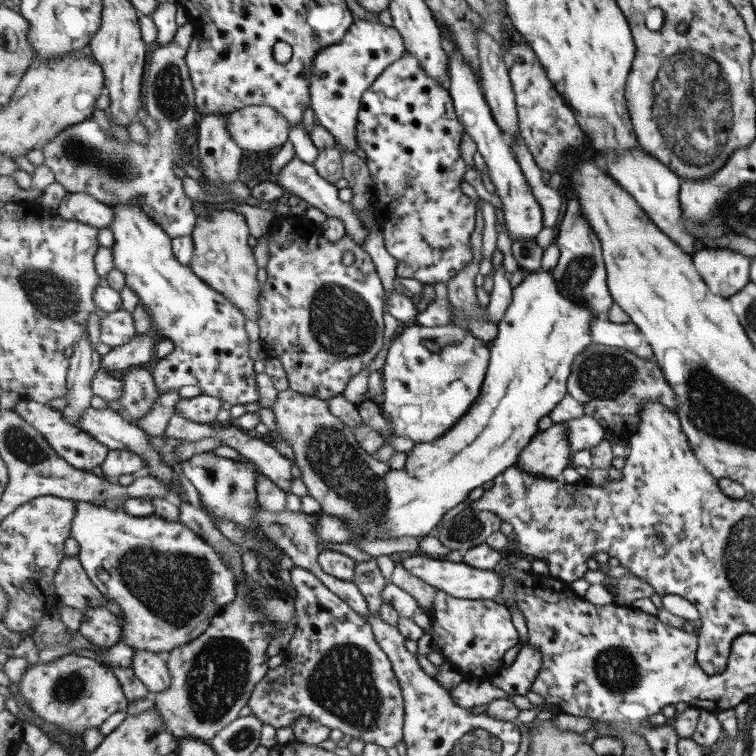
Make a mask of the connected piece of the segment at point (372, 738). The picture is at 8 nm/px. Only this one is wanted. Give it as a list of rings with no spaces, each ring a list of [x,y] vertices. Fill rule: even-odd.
[[[295,567],[291,571],[291,580],[291,599],[296,606],[298,627],[286,650],[284,662],[269,670],[267,677],[255,687],[249,706],[252,714],[275,728],[292,727],[299,717],[311,717],[329,728],[338,728],[352,738],[359,738],[365,744],[374,742],[385,748],[399,746],[404,741],[406,698],[390,658],[377,642],[368,616],[353,610],[313,571]]]

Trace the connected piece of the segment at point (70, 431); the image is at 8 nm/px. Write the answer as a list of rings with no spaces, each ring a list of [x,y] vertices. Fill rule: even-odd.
[[[20,398],[15,404],[15,412],[19,413],[29,424],[32,424],[39,432],[46,436],[52,447],[79,470],[91,470],[95,466],[101,466],[107,458],[110,448],[99,442],[92,434],[85,432],[79,426],[69,424],[62,415],[61,410],[51,409],[47,404],[41,404],[26,398]]]

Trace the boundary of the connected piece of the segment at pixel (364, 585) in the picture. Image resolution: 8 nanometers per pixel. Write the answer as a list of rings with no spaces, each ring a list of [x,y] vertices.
[[[361,562],[355,568],[353,582],[357,584],[361,594],[365,596],[370,608],[370,614],[379,614],[383,604],[383,590],[388,586],[387,579],[381,574],[377,562]]]

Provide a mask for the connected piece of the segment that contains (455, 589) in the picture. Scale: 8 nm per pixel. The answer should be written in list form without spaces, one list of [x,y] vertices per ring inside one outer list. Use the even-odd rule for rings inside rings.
[[[413,556],[404,559],[401,562],[404,568],[407,568],[413,576],[422,578],[435,589],[445,591],[455,598],[464,600],[492,600],[499,593],[501,594],[503,580],[497,574],[496,570],[481,569],[470,566],[459,560],[459,562],[449,562],[445,557],[436,556]]]

